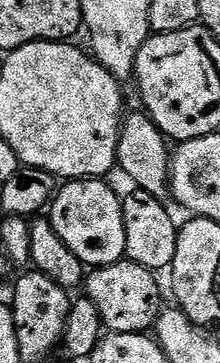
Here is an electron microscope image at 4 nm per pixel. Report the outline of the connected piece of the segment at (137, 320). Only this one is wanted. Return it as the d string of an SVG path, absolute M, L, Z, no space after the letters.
M122 260L110 266L96 267L84 279L83 294L99 308L101 325L110 334L144 334L152 331L161 315L161 286L157 283L158 275L135 264Z

